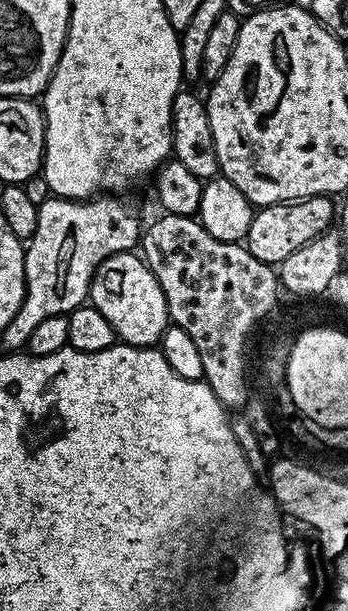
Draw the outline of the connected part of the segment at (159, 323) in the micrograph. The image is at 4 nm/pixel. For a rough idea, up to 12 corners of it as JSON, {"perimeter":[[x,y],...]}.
{"perimeter":[[135,252],[110,254],[90,305],[116,339],[154,347],[169,325],[165,292]]}

